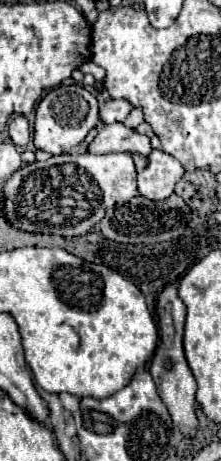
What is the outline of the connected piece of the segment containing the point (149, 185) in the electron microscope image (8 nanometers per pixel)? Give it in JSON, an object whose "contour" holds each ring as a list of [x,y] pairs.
{"contour":[[[153,149],[149,155],[149,163],[141,173],[143,181],[137,181],[139,193],[147,199],[163,201],[173,193],[177,181],[183,177],[183,173],[185,173],[183,165],[173,155]]]}

